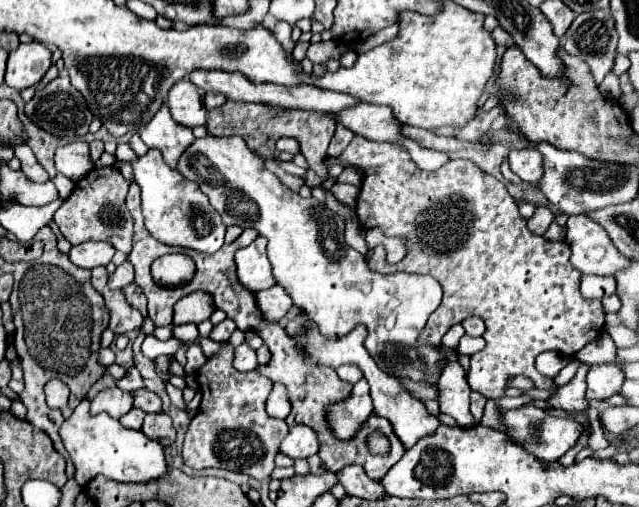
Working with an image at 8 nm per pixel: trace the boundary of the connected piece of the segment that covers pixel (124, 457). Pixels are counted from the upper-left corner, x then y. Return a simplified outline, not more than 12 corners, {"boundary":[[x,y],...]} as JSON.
{"boundary":[[87,399],[59,435],[85,485],[99,473],[147,483],[167,475],[165,447]]}

